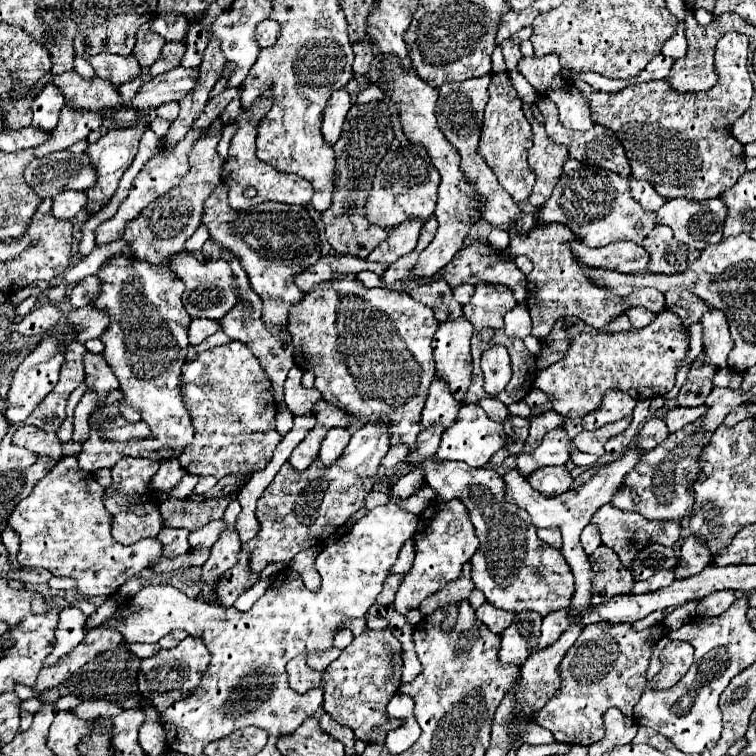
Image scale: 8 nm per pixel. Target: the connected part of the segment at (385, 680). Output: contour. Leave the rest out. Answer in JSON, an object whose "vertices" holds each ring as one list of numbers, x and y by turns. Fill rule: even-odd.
{"vertices":[[365,630,357,636,337,660,329,664,323,678,320,672,307,665,307,655,299,654,287,664,289,686,297,692,307,692,314,688,314,682,321,682,325,694,323,710,329,712,339,724,349,726,359,740,367,744,385,744,387,732,397,730,405,724,405,720,393,720,387,716,387,702,395,696,401,684,401,668,403,668,401,642,389,630]]}

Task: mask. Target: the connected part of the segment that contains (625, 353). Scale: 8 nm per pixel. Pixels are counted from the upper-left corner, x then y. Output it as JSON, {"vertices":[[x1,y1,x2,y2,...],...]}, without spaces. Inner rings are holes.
{"vertices":[[663,310,645,328,633,328,615,334,581,332,569,344,563,360,543,368,537,374,535,386,551,396,555,412,567,418,581,418,595,410,605,390,617,388,635,400,665,396,675,386,675,368,689,350,689,332,681,326,677,314]]}

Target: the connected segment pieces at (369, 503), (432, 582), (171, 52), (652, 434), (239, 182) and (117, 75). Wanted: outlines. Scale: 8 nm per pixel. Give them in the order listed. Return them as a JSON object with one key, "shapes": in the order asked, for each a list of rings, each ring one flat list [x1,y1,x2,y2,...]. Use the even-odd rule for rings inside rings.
{"shapes":[[[371,490,369,494,367,494,367,498,365,498,365,510,373,510,373,508,377,508,377,506,381,506,381,504,389,504,391,500,389,500,389,492,377,492,377,490]],[[453,498,449,502,433,500,419,514,419,524,413,540,415,540,415,562,411,570,403,576,403,582,395,596,395,608,401,614,405,614,405,610,409,608,417,608,423,598,441,590,447,582,457,578,457,574,461,574,463,564,469,562,479,548,479,538,475,536,469,512,459,498]],[[165,42,163,50,161,50,161,60,157,60,149,68,149,74,157,76,157,74,163,74,163,72,179,66,183,54,185,54,185,44,169,44,169,42]],[[659,412,659,416,653,416,649,418,641,430,639,430,639,442,641,442,641,448,645,452,653,450,657,444,661,444,665,438,669,436,669,430,665,426,665,412]],[[265,92,263,98,255,100,249,106,249,110,243,110,243,114,233,122,237,126,237,130,235,130,235,134,231,138,229,158,227,158,227,164,223,166,223,174,221,174,221,180,229,188,229,204,233,206,233,210,247,210,249,206,253,206,257,202,265,202,265,200,307,206,309,200,311,200,311,196,313,196,313,186,309,186,307,180,299,178,297,174,283,174,283,172,275,170,273,166,269,166,267,162,259,160,257,154,255,154,257,128,259,128,261,118,269,112,271,106,273,106,273,98,269,98,269,94],[247,188,255,188,257,190,257,196,255,198,247,198,245,196,245,190]],[[97,54,89,58,91,66,95,68,95,74,99,78,109,78,113,84,121,86,133,76,141,74,141,66,137,64,133,54,117,56,117,54]]]}

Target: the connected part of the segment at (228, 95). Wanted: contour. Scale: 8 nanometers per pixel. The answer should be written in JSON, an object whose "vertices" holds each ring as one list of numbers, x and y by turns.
{"vertices":[[227,88,227,90,223,90,219,96,211,98,211,100,207,102,203,114,193,122,193,130,203,130,203,128,207,128,207,126,225,110,225,106,227,106,227,104,231,102,231,98,235,98,235,96,237,96,237,90,235,90,235,88]]}

